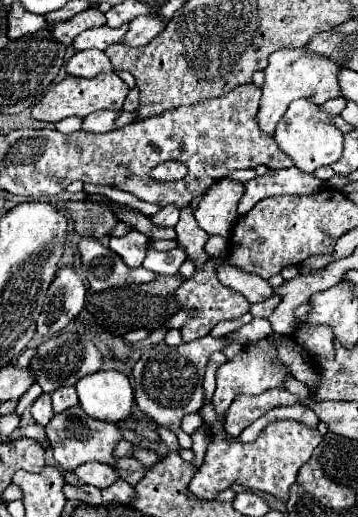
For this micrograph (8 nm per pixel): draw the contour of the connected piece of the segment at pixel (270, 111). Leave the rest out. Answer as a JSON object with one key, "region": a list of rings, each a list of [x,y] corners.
{"region":[[[306,45],[298,49],[280,49],[270,55],[270,65],[264,69],[264,85],[262,85],[262,101],[258,123],[266,135],[272,135],[276,123],[288,109],[288,105],[296,99],[310,97],[314,103],[324,103],[330,97],[342,97],[336,75],[340,73],[340,65],[326,55],[312,53]]]}

